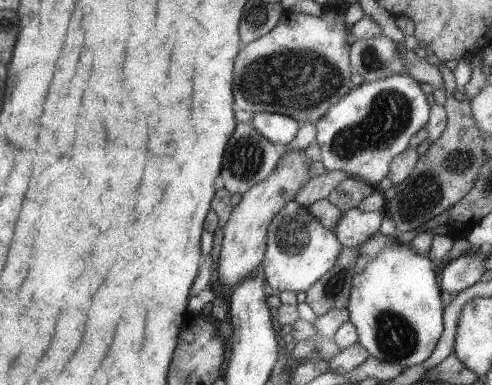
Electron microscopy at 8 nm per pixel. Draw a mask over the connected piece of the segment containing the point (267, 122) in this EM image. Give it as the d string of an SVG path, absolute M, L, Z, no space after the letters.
M278 113L254 114L252 126L270 142L286 146L294 140L302 124L298 120Z

